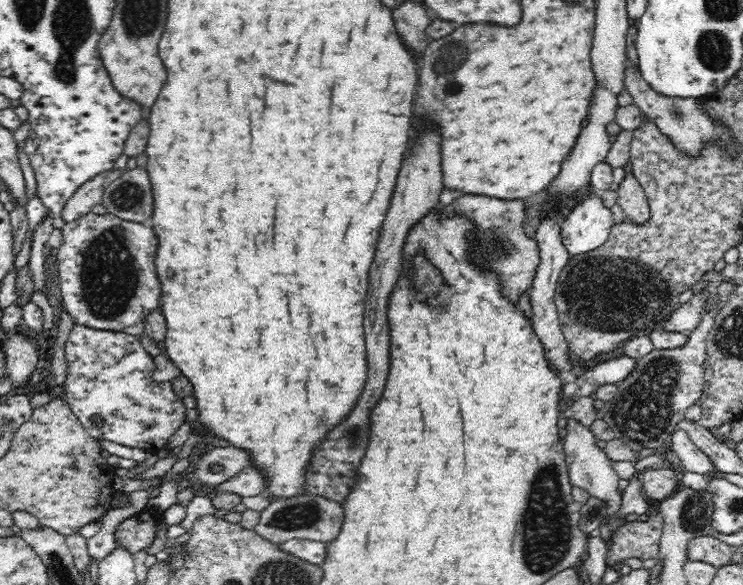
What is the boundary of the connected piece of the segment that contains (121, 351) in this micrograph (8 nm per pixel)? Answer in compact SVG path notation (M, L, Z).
M77 324L70 331L64 350L68 371L62 399L92 437L156 454L158 450L166 448L168 440L187 421L186 406L183 399L174 392L172 382L158 383L152 379L152 374L156 372L154 357L142 347L139 336Z

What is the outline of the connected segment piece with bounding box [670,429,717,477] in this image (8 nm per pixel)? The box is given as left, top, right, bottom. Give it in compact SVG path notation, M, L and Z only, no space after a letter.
M677 429L671 437L670 447L680 460L684 472L698 472L708 477L709 474L717 471L712 460L697 448L683 429Z

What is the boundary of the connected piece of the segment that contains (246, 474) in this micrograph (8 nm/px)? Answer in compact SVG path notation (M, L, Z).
M255 466L245 467L244 470L229 478L226 482L212 488L213 492L230 491L240 495L240 498L258 496L264 490L266 490L266 475Z

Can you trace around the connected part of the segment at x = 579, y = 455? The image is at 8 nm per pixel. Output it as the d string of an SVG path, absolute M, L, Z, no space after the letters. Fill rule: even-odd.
M568 419L565 428L567 435L562 439L562 443L570 482L573 486L586 490L591 497L606 501L610 514L615 514L621 505L621 494L617 491L619 474L614 470L613 462L596 445L597 439L588 427L579 424L576 420Z

